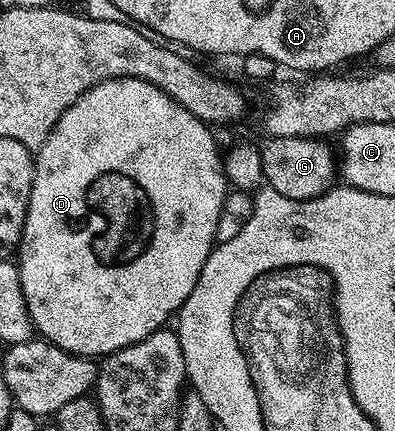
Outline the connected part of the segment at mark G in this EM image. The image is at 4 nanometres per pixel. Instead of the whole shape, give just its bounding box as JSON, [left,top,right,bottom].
[258,136,338,201]

